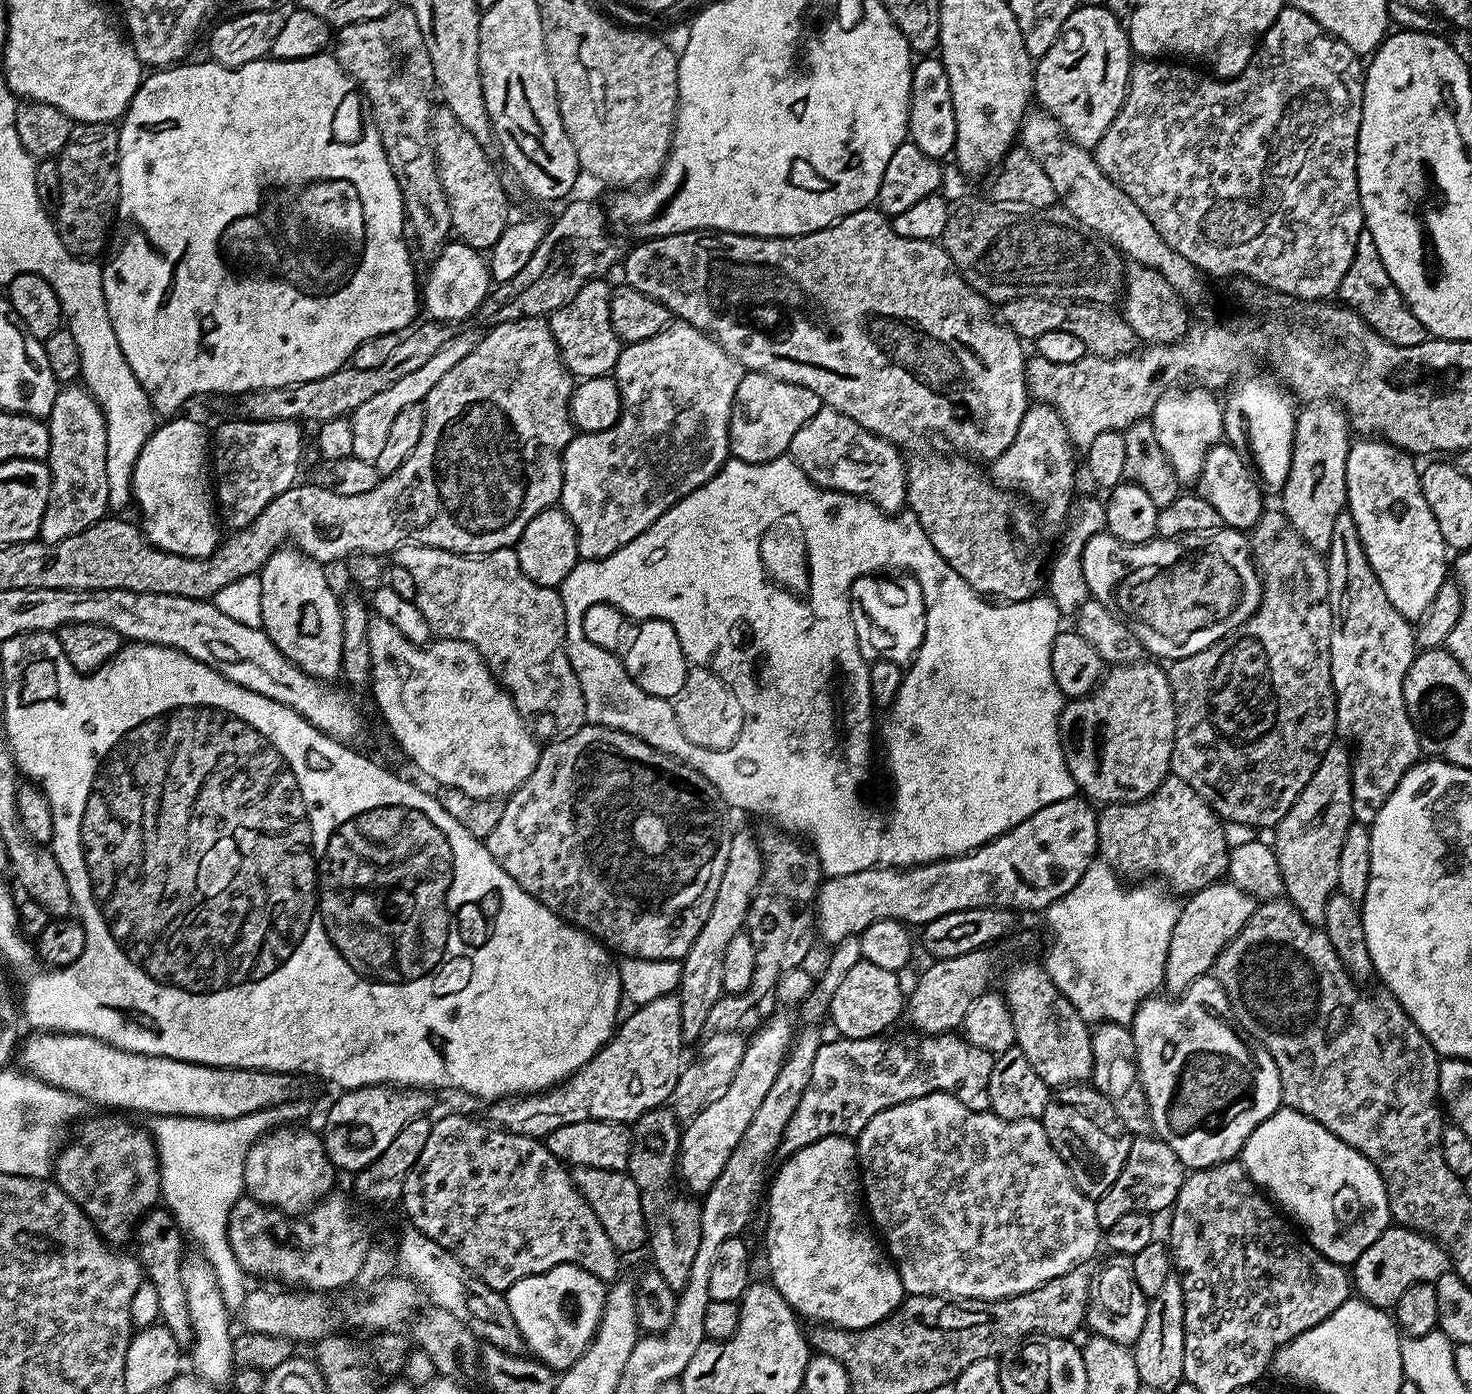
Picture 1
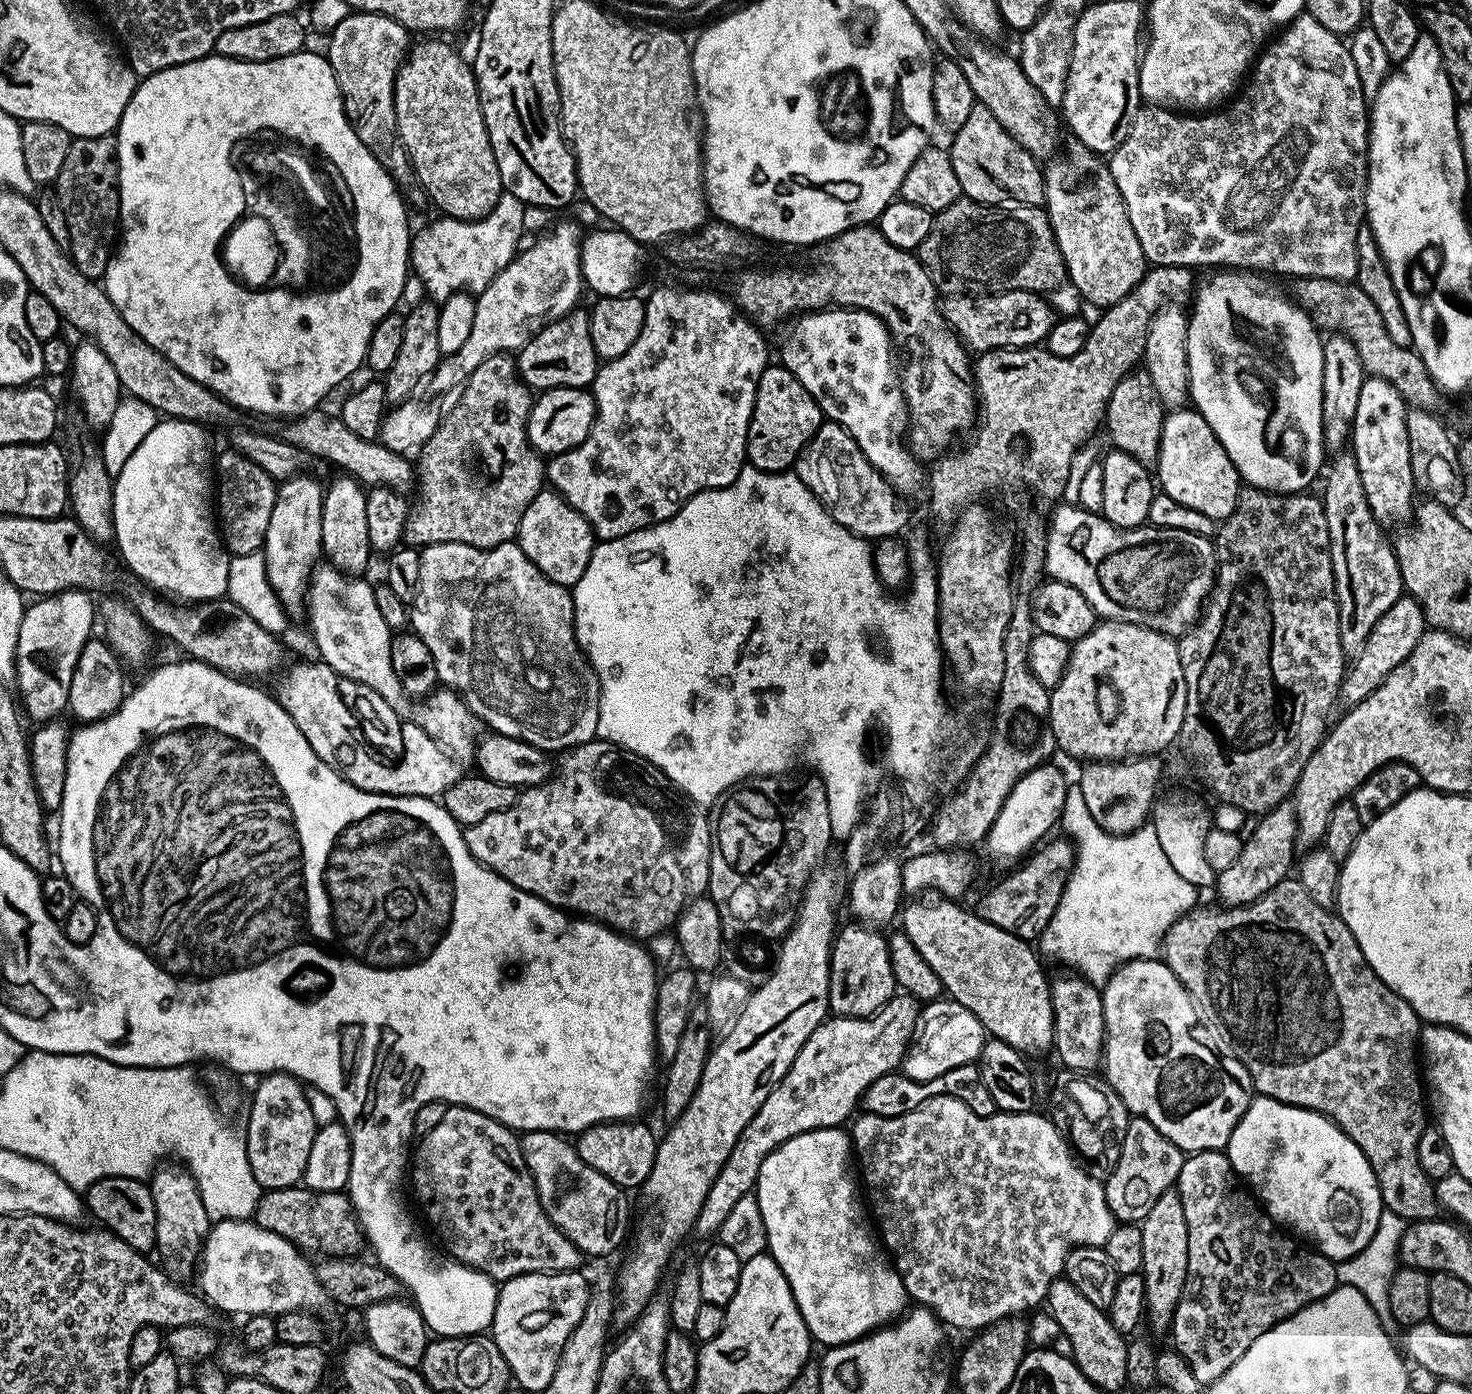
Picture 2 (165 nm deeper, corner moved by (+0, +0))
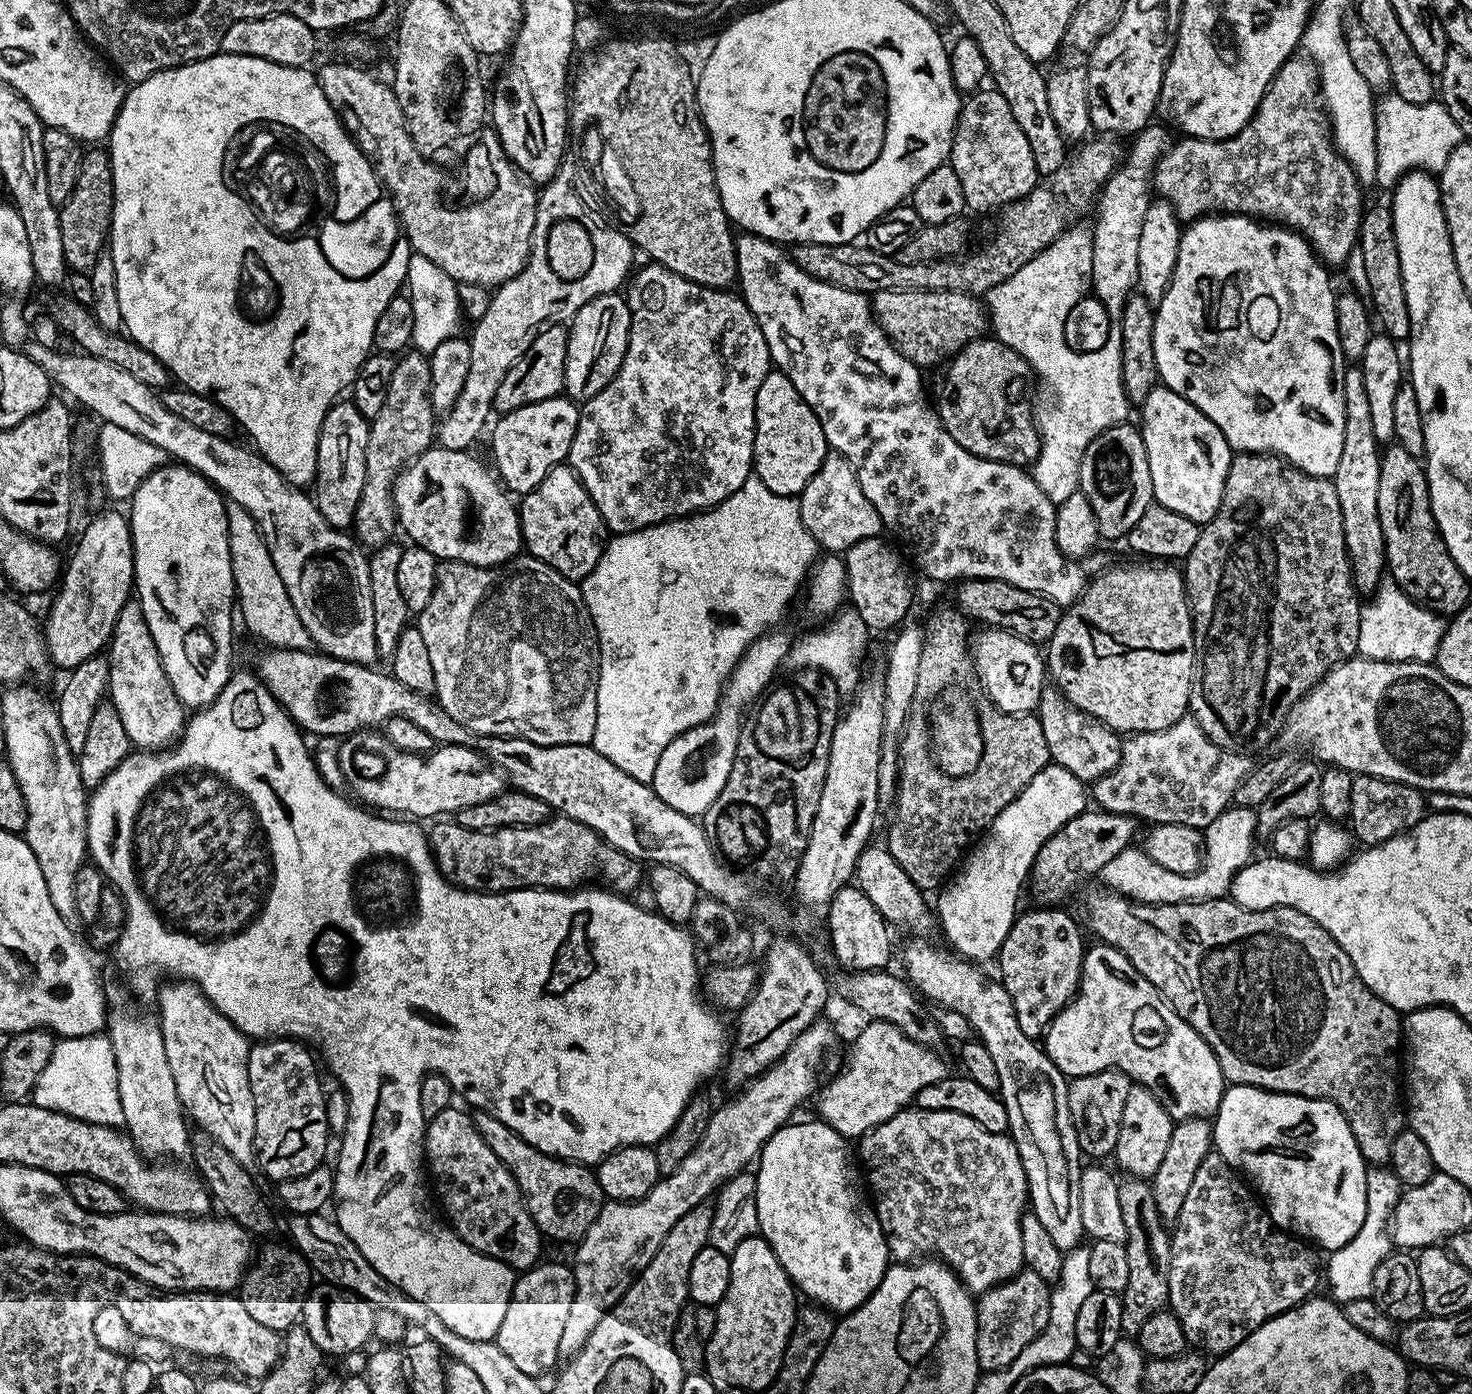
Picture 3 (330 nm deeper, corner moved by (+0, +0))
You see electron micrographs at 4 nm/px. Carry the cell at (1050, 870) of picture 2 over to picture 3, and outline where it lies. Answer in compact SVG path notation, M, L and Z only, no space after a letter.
M1085 810L1070 818L1038 850L1032 863L1030 888L1044 906L1056 906L1064 900L1083 880L1099 877L1110 858L1118 858L1122 850L1133 843L1138 821L1135 816L1123 816L1117 812Z

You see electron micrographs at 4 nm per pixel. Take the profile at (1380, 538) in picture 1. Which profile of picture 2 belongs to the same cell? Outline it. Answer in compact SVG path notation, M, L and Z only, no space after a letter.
M1368 376L1362 382L1362 394L1358 394L1358 410L1350 433L1350 451L1358 462L1358 474L1362 474L1366 502L1370 502L1377 522L1388 530L1395 524L1407 525L1414 512L1414 481L1406 430L1408 410L1402 394L1390 382L1378 376Z

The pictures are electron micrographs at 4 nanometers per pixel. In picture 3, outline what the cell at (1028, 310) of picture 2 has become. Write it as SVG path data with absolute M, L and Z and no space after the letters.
M882 290L871 297L870 303L872 315L890 343L921 370L927 370L931 364L943 365L946 358L955 356L971 340L981 339L986 332L985 305L964 292Z

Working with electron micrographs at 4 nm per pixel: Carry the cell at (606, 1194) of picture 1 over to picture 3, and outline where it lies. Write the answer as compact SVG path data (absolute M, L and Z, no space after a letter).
M477 1111L474 1119L478 1134L482 1134L486 1146L490 1146L490 1150L498 1154L506 1170L510 1170L524 1198L524 1204L528 1207L528 1213L540 1227L541 1233L549 1241L580 1241L586 1230L594 1226L594 1218L598 1218L606 1203L602 1186L598 1186L595 1171L591 1167L574 1164L570 1160L559 1160L556 1156L542 1154L542 1150L530 1146L521 1136L514 1134L510 1126L498 1122L498 1118L494 1118L488 1112Z

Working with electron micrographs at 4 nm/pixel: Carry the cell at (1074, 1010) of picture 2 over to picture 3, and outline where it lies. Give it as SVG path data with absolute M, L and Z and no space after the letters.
M1040 906L1017 915L1011 926L1011 932L1003 940L996 955L996 963L1000 966L999 979L1010 994L1010 1002L1014 1002L1014 1014L1018 1018L1018 1026L1022 1026L1022 1034L1031 1040L1039 1041L1052 1025L1052 1019L1064 1009L1069 1000L1075 996L1080 985L1081 966L1084 964L1086 943L1075 920L1062 908L1054 906Z

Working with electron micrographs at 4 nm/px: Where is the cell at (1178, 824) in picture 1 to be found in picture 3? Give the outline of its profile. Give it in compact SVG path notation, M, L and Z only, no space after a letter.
M1045 687L1040 699L1038 717L1042 726L1042 734L1046 736L1051 763L1070 770L1074 778L1085 782L1095 782L1118 766L1121 737L1093 716L1087 716L1085 712L1074 707L1059 688Z

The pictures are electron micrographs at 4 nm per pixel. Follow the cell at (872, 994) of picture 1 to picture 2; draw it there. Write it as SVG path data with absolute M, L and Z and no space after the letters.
M849 922L835 933L832 942L832 960L828 964L828 1006L836 1016L872 1016L885 1008L898 989L894 970L890 966L887 939L879 931L859 922Z

